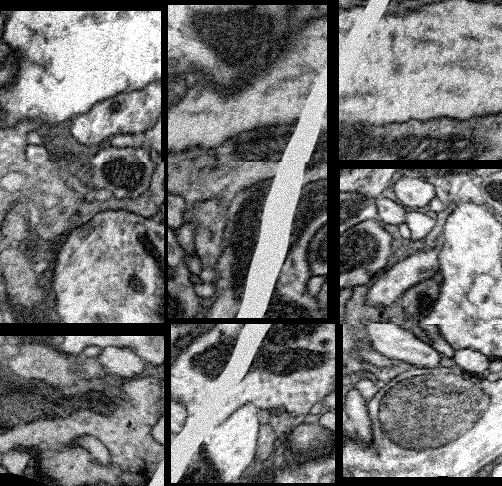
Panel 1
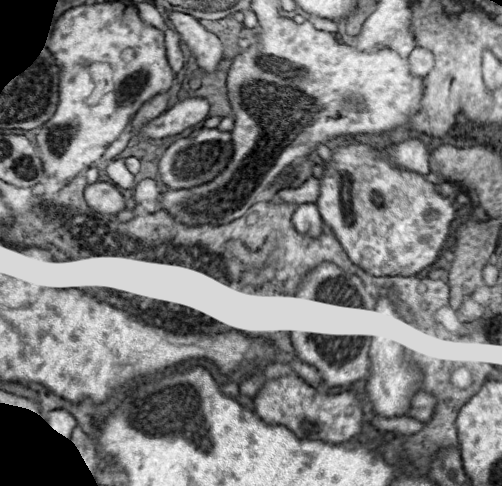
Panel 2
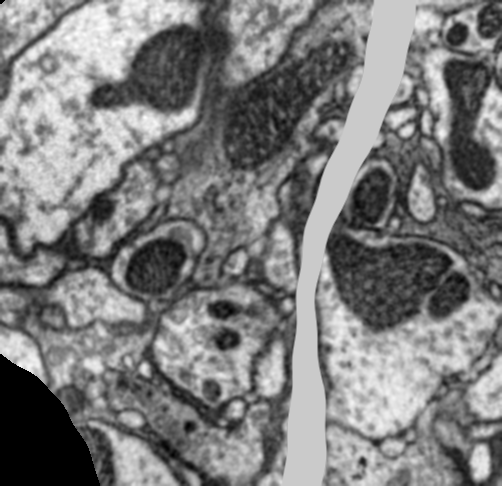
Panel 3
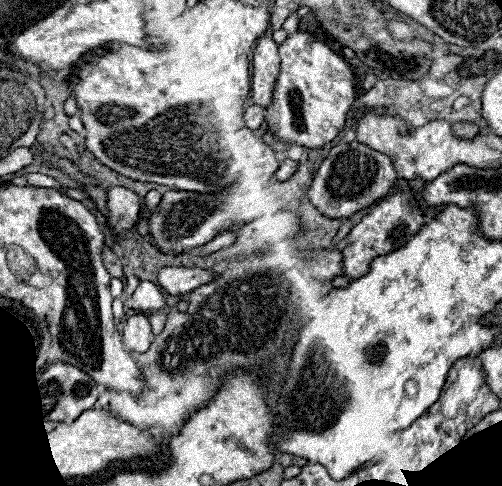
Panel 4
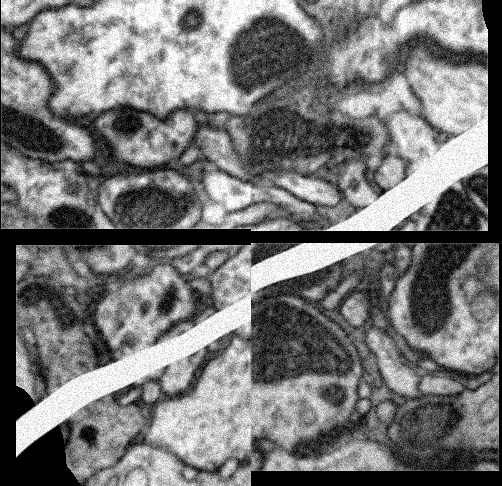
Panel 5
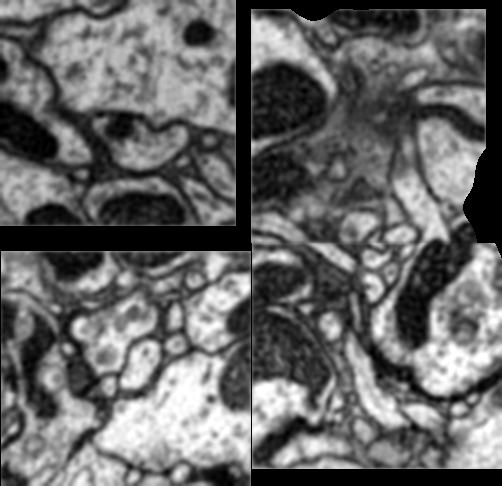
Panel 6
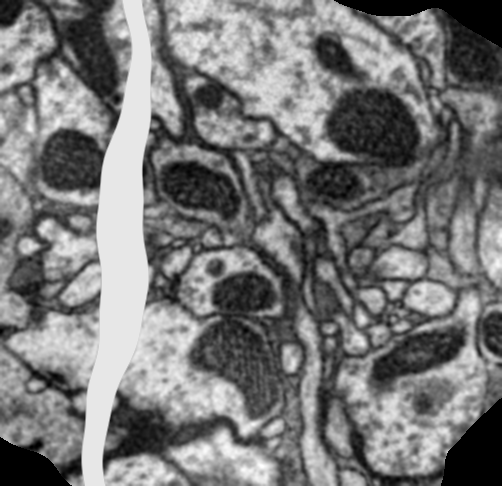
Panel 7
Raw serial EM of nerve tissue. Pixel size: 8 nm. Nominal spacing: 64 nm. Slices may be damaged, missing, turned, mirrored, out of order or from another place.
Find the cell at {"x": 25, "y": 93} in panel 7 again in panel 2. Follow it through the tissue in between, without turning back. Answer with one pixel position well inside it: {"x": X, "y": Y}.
{"x": 422, "y": 406}

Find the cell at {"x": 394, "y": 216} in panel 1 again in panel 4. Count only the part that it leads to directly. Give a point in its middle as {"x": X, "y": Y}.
{"x": 178, "y": 280}

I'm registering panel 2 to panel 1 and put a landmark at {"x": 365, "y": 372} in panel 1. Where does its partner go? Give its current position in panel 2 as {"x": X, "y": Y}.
{"x": 244, "y": 32}

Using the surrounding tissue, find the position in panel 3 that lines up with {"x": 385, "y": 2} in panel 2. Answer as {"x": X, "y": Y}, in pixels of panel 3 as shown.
{"x": 466, "y": 438}

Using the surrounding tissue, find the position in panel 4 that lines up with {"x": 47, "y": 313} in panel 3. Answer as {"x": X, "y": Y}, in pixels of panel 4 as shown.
{"x": 462, "y": 141}

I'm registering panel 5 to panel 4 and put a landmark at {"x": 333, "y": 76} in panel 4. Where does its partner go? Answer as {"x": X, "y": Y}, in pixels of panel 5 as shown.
{"x": 111, "y": 311}

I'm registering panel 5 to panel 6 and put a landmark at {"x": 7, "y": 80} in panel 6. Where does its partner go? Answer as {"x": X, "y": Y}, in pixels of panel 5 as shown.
{"x": 8, "y": 80}

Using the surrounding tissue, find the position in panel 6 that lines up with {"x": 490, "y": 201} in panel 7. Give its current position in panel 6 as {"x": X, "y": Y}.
{"x": 413, "y": 127}

